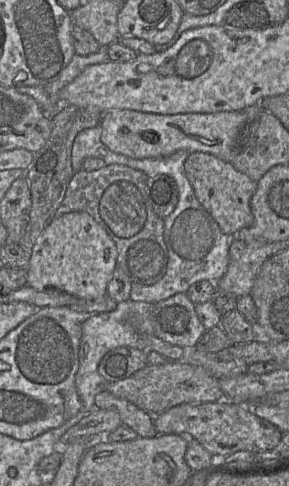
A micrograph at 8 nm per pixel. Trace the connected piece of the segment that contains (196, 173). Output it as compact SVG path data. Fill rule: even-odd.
M192 152L184 162L184 170L198 201L224 233L236 236L241 230L254 223L250 200L257 189L257 183L237 170L231 162L209 153Z

